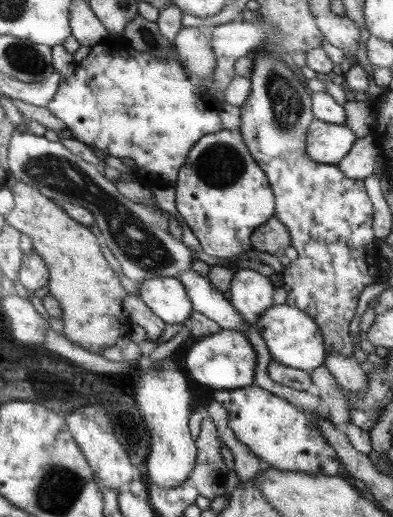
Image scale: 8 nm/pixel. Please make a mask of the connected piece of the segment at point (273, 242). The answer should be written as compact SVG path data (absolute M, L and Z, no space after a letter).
M269 217L251 233L250 246L253 250L273 255L290 246L289 233L277 218Z

